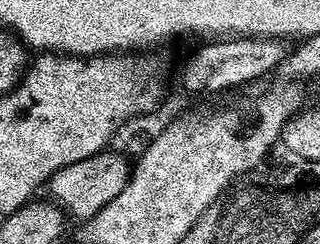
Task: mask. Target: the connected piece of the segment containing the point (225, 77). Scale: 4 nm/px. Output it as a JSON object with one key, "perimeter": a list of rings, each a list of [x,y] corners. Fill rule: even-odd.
{"perimeter":[[[237,37],[215,39],[197,49],[177,69],[177,85],[185,93],[217,93],[247,81],[257,81],[264,73],[280,66],[287,52],[286,46],[277,39],[259,37]]]}

